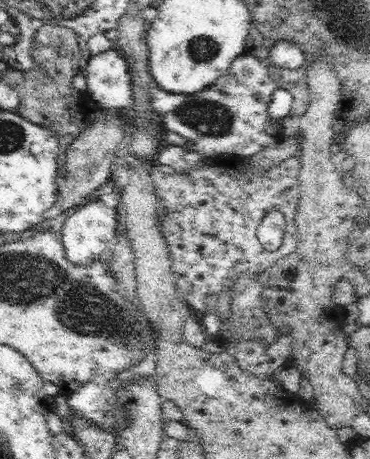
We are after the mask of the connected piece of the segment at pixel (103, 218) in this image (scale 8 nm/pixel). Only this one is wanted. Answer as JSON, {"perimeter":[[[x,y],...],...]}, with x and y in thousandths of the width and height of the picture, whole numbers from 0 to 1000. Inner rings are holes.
{"perimeter":[[[259,431],[238,444],[195,458],[173,481],[165,527],[176,540],[176,558],[192,575],[227,580],[268,562],[289,532],[316,514],[316,468],[324,455],[295,453],[278,436]]]}

